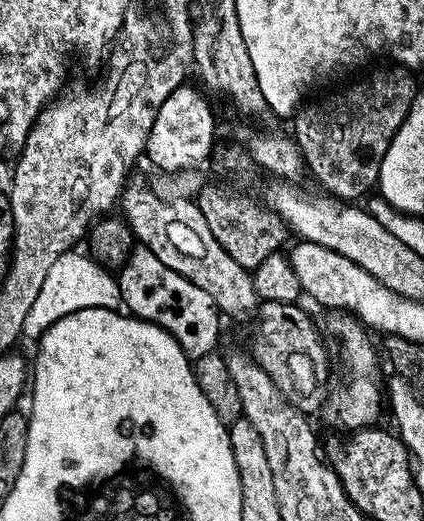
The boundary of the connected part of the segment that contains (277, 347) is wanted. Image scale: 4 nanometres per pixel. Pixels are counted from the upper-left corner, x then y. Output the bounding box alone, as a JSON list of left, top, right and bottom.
[253,301,330,413]

